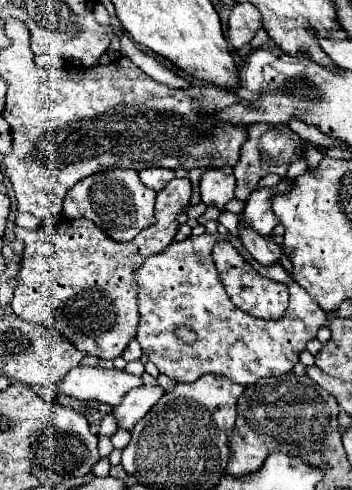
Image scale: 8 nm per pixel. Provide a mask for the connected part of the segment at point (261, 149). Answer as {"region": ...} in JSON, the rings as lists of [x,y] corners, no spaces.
{"region":[[[251,124],[249,126],[249,138],[241,148],[241,160],[233,168],[233,174],[237,178],[235,186],[235,198],[245,202],[251,192],[257,188],[259,180],[267,174],[285,176],[291,162],[297,162],[301,158],[301,138],[289,128],[281,124]]]}

